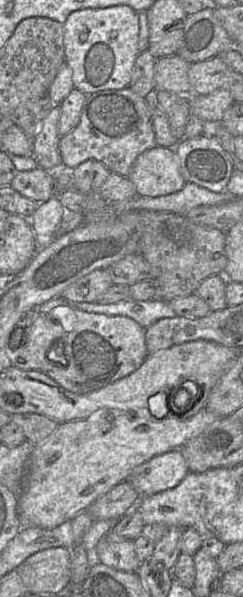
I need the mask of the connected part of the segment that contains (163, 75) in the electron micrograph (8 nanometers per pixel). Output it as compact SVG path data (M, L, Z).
M178 54L158 58L155 64L155 90L162 89L179 95L191 93L188 77L190 65Z

